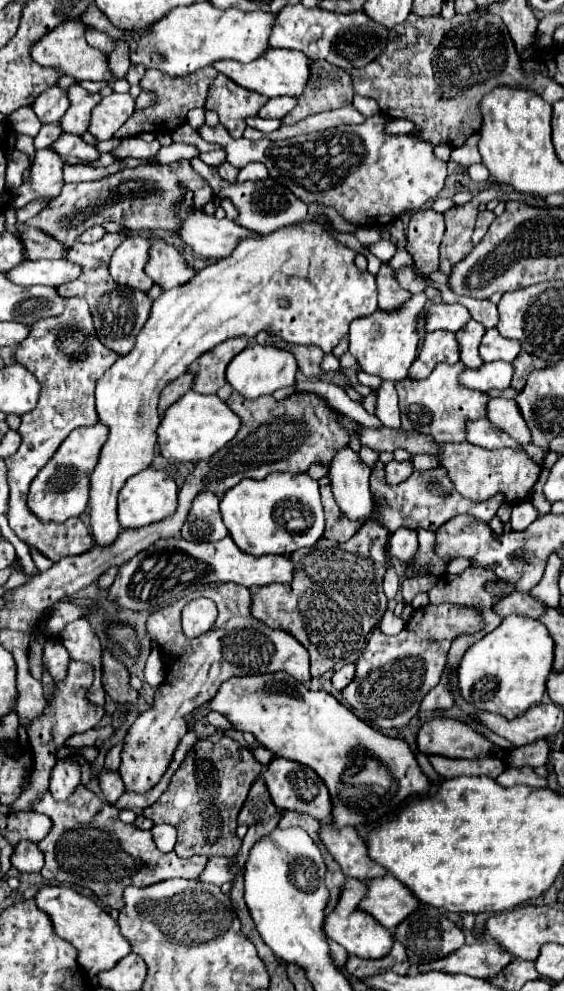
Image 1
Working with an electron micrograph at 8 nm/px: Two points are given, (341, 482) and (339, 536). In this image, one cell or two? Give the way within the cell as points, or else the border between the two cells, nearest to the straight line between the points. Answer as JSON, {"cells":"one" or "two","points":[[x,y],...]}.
{"cells":"two","points":[[330,484],[336,504],[340,507],[340,510],[352,522],[362,522]]}

